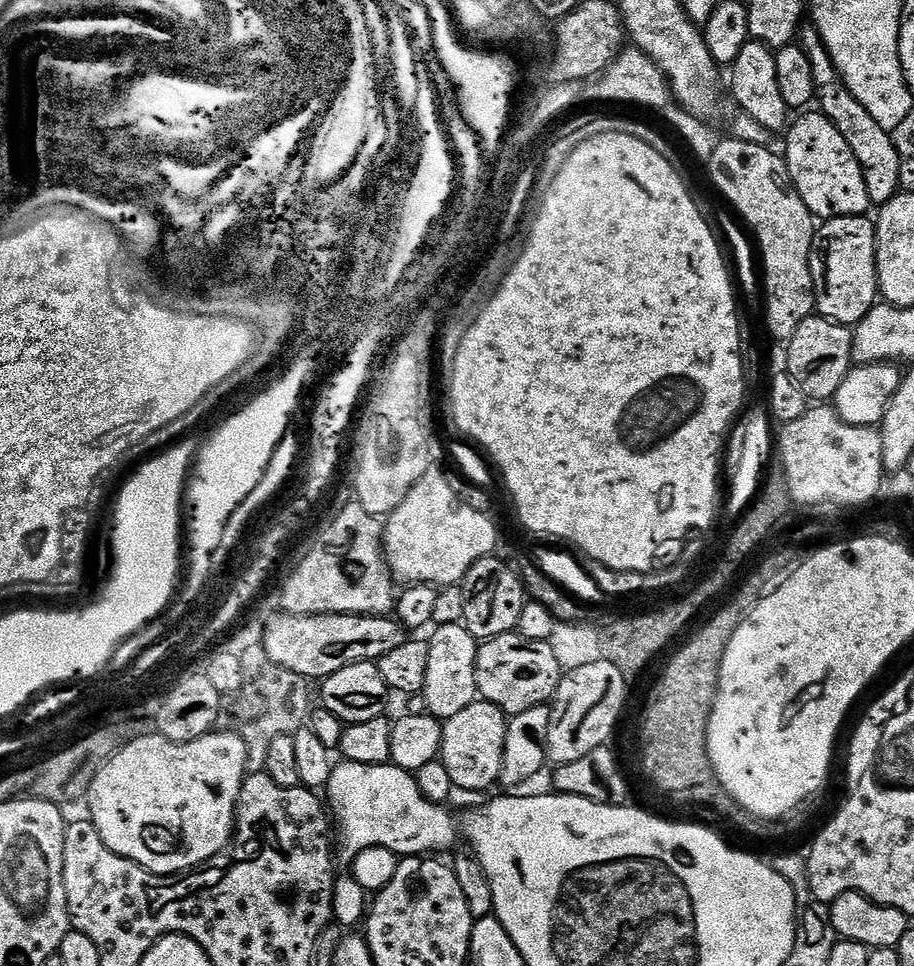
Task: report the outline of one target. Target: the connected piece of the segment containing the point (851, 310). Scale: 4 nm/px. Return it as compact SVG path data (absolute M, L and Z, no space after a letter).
M867 215L834 216L816 229L810 270L816 291L816 312L835 324L855 326L878 303L880 283L876 269L876 225Z

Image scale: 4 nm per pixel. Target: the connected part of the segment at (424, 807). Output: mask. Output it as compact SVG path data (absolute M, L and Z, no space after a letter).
M349 760L337 763L328 779L326 804L335 831L340 831L338 856L344 862L374 846L382 846L401 858L440 854L436 852L446 851L456 840L456 824L449 809L425 798L418 790L415 775L391 762L378 766Z

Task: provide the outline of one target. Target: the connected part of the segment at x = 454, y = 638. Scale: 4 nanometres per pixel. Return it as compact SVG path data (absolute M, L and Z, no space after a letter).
M463 623L441 624L428 640L430 658L426 661L426 686L422 701L429 713L443 722L454 718L478 699L476 691L476 650L478 642L466 630Z

